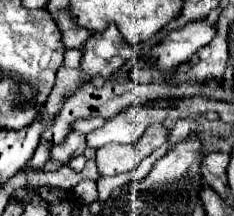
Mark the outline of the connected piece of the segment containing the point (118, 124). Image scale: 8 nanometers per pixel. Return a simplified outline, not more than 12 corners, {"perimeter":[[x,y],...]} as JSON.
{"perimeter":[[132,106],[86,134],[87,146],[134,144],[166,108]]}

